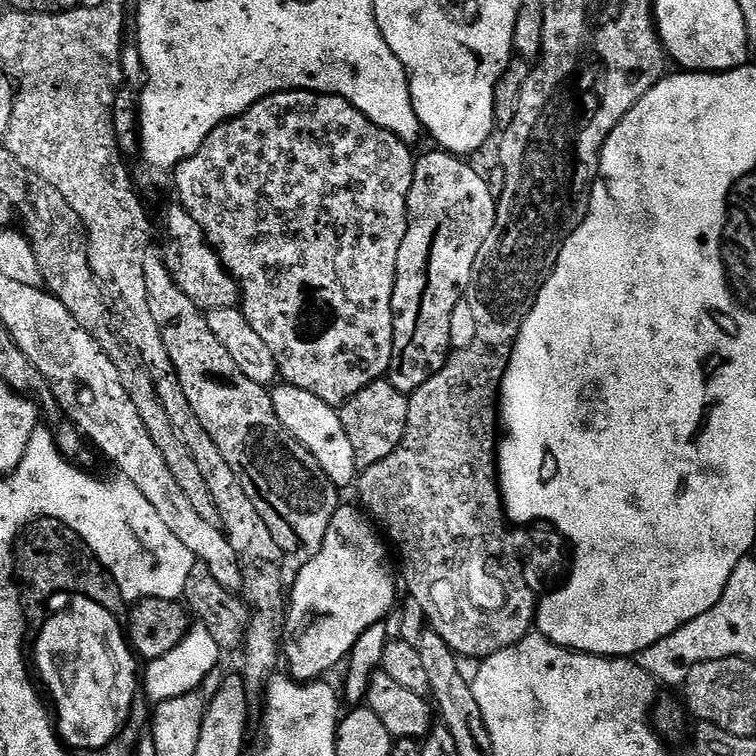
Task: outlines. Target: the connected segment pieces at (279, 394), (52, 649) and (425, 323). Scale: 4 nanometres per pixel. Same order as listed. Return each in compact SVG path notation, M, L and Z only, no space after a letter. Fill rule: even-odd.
M277 383L271 393L278 422L282 422L284 429L299 444L306 446L306 450L310 450L314 458L318 458L318 466L322 466L326 478L330 478L337 489L345 490L351 484L353 487L358 480L358 469L350 438L346 438L346 430L342 430L339 411L333 405L322 402L322 398L310 394L310 390L300 390L293 384Z
M72 596L69 601L69 604L66 605L61 612L54 613L53 616L41 626L40 633L36 636L36 668L40 671L41 680L39 680L39 683L41 685L44 683L45 686L48 687L48 696L52 699L53 705L51 704L51 707L54 709L54 728L61 741L72 750L104 748L107 744L111 744L117 739L115 736L123 730L124 723L126 725L129 723L132 715L132 704L138 699L138 672L136 676L136 664L138 665L138 660L128 643L128 638L121 621L120 624L116 621L119 620L117 613L106 610L106 606L102 606L98 602L94 602L85 596Z
M435 150L416 160L414 182L408 195L408 225L398 250L396 281L392 295L392 325L394 346L392 361L386 377L394 390L411 394L418 390L447 362L453 351L450 342L450 314L458 302L465 299L472 281L472 269L490 230L496 221L497 197L490 194L490 186L483 175L479 176L468 165L467 159L451 152Z

